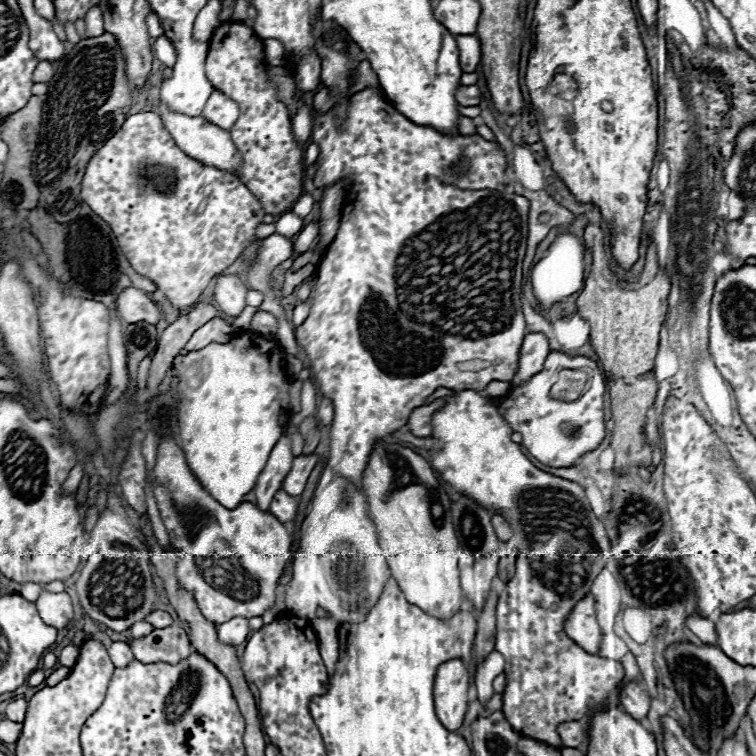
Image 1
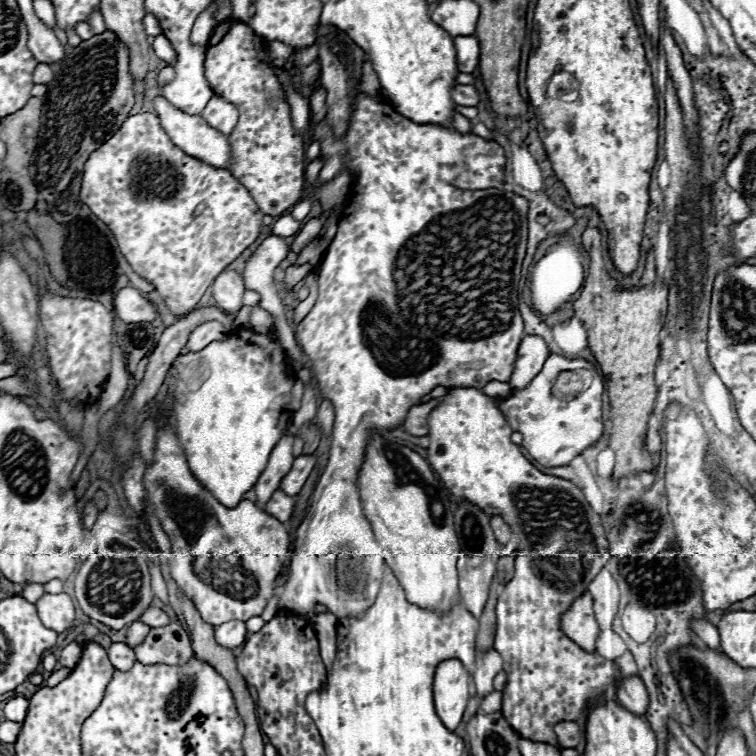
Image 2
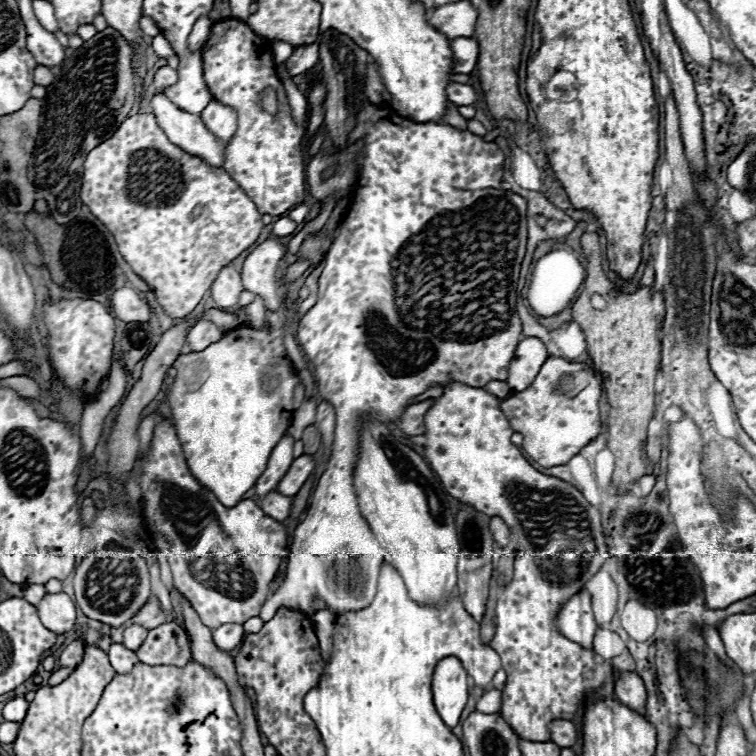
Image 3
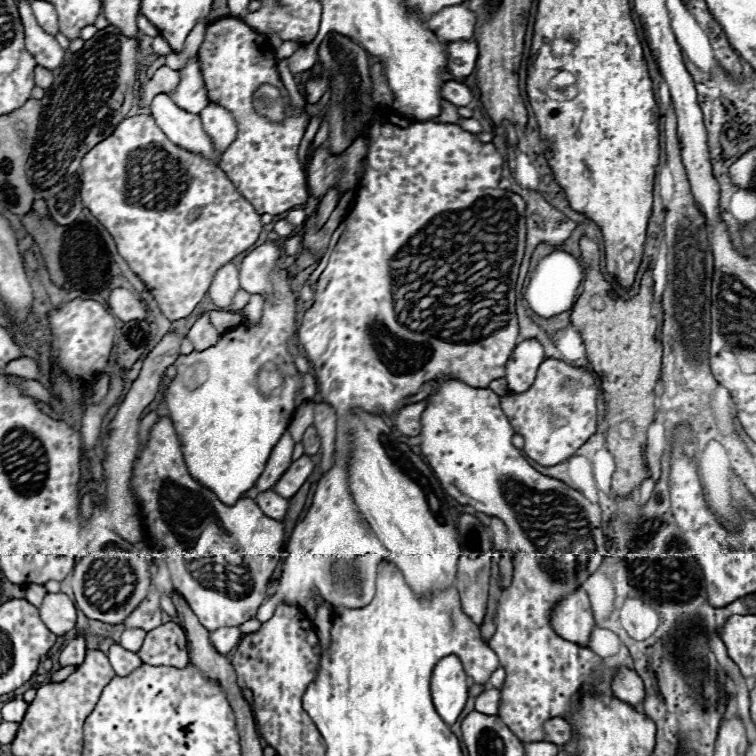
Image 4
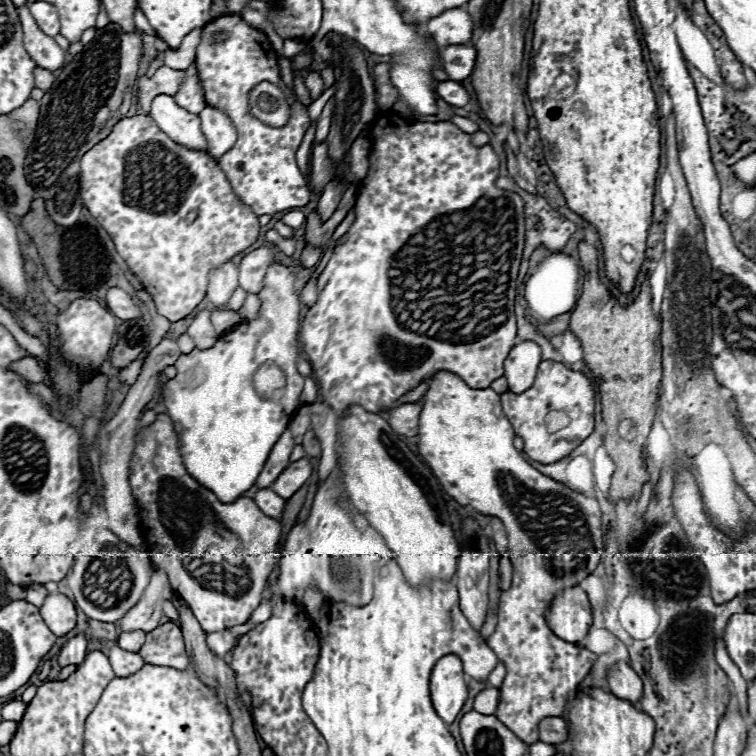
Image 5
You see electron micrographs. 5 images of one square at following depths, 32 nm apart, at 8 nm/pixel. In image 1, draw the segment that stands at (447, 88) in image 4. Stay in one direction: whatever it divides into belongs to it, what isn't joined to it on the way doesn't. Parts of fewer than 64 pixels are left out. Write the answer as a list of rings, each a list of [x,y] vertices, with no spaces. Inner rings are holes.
[[[458,86],[456,102],[460,106],[478,106],[480,104],[480,90],[478,86]]]

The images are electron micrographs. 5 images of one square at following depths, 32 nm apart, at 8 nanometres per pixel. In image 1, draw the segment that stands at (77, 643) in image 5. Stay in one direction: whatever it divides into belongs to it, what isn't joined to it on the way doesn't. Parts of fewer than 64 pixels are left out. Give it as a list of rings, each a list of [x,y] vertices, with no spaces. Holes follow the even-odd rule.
[[[70,644],[70,646],[66,646],[66,648],[60,652],[60,658],[58,658],[58,662],[60,662],[62,666],[68,666],[68,668],[72,668],[72,666],[76,664],[76,660],[78,660],[78,654],[80,654],[80,646],[74,646],[74,644]]]

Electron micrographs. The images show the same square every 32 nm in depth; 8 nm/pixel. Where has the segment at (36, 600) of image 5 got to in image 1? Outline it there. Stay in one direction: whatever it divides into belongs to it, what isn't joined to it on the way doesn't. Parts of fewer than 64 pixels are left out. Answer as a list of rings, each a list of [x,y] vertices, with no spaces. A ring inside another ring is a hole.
[[[24,582],[20,594],[22,594],[28,602],[36,602],[36,598],[40,596],[40,590],[42,590],[40,584],[36,584],[36,582]]]

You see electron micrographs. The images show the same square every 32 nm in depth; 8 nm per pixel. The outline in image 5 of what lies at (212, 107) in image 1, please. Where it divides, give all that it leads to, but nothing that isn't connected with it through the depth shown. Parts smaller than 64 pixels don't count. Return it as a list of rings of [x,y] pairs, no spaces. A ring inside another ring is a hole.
[[[204,108],[200,112],[200,120],[208,142],[208,154],[220,160],[236,144],[236,128],[232,120],[216,108]]]

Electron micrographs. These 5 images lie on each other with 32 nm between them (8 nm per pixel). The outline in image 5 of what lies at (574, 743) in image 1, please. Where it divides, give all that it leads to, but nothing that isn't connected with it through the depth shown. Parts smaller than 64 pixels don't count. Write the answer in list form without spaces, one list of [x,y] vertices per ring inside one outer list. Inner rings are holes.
[[[550,716],[550,718],[544,718],[540,724],[538,724],[538,732],[540,732],[540,742],[546,742],[546,744],[560,744],[568,738],[568,728],[566,728],[566,722],[558,716]]]

